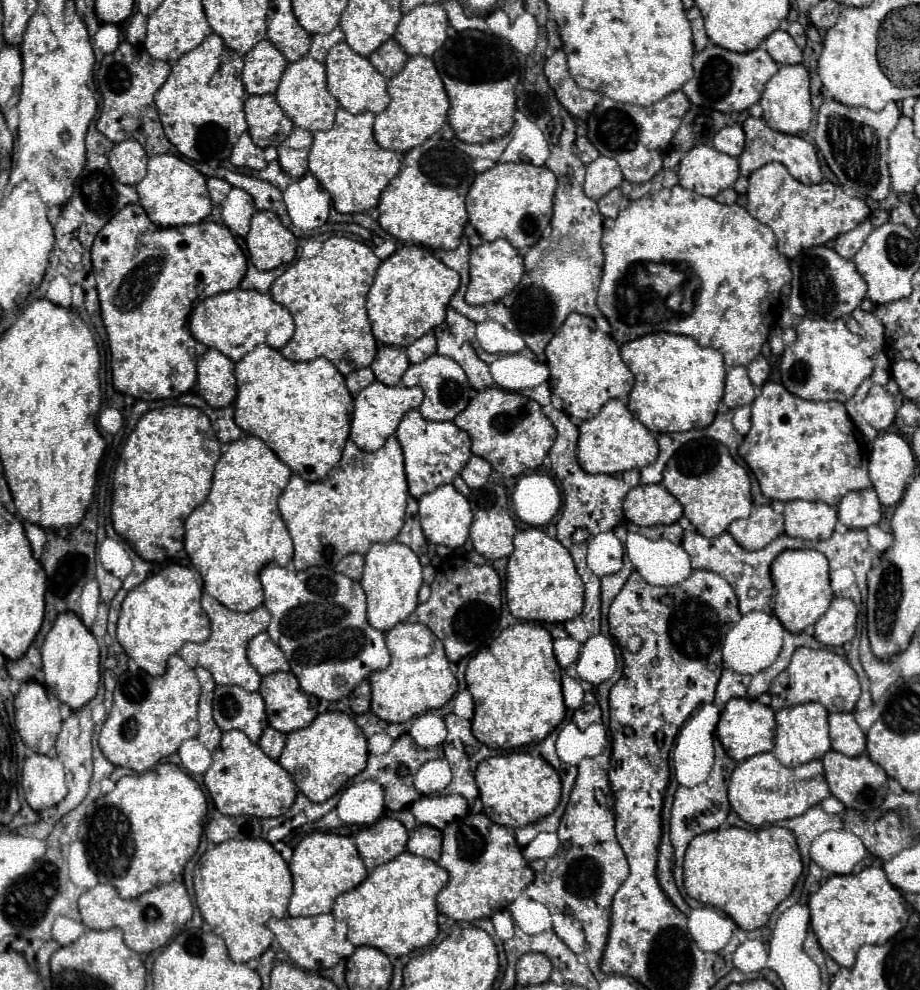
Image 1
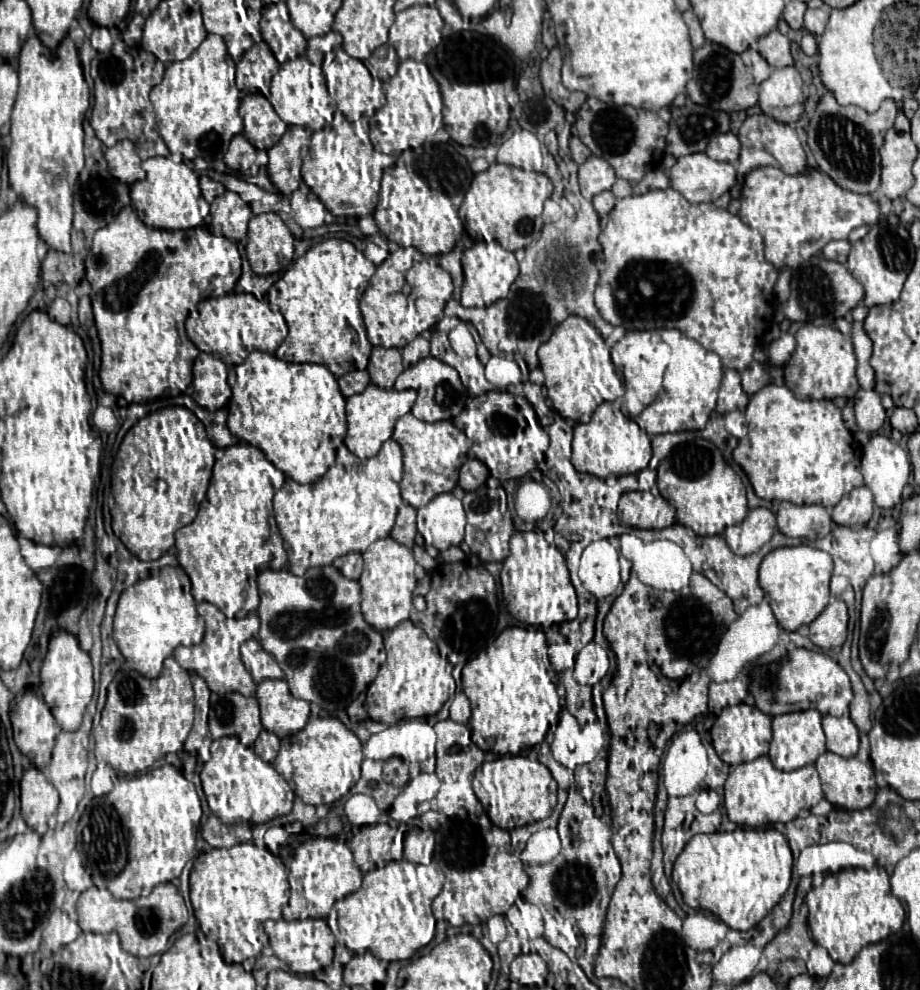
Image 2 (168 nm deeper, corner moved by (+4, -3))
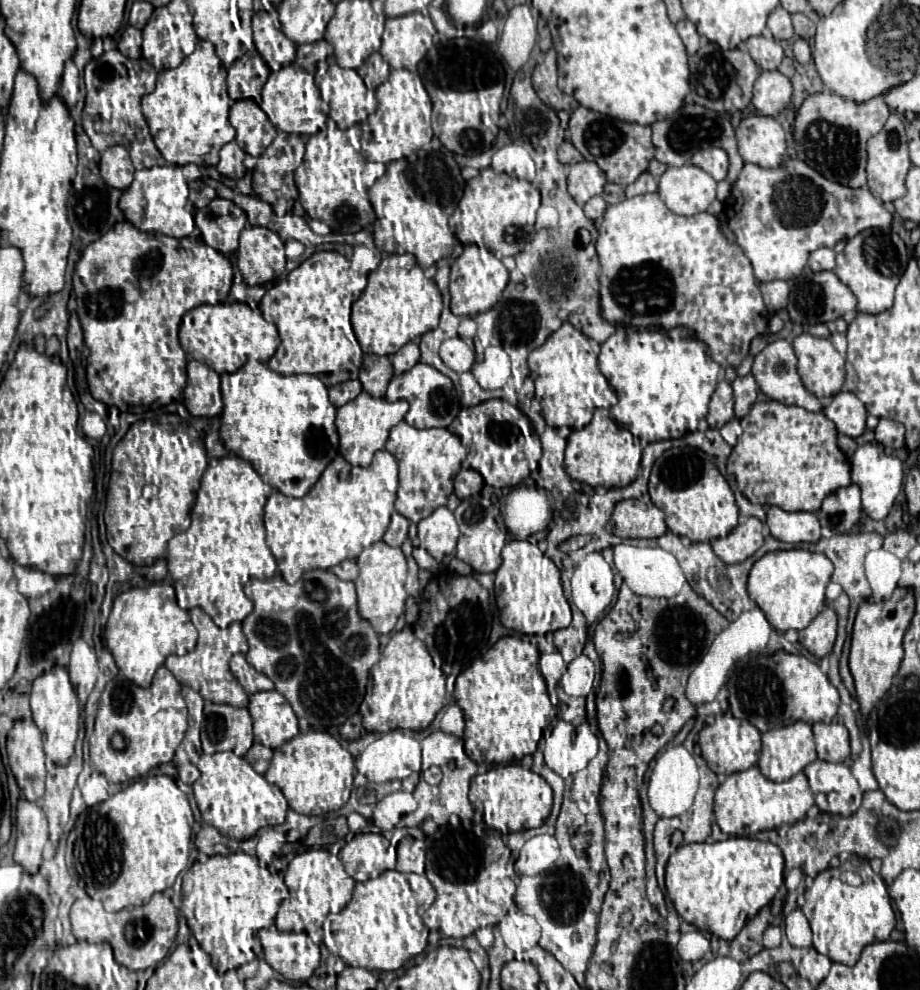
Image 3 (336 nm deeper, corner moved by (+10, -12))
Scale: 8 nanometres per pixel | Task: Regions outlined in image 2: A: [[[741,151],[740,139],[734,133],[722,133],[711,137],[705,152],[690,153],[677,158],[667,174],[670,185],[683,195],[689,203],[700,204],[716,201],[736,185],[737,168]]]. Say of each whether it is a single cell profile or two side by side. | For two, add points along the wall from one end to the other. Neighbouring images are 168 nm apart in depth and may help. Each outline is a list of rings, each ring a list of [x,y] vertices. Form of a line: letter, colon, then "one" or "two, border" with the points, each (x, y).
A: two, border (704, 152), (711, 158), (735, 165)

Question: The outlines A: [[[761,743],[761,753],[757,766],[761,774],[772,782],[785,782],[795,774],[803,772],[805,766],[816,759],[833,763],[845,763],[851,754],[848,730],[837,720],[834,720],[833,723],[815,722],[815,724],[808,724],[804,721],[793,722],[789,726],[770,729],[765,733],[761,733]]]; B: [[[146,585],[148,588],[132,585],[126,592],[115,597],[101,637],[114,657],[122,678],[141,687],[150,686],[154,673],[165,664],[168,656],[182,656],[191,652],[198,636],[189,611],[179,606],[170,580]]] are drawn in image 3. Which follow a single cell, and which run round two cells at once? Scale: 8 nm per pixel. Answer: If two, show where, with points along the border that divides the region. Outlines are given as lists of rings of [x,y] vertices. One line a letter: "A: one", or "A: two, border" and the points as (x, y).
A: two, border (811, 724), (815, 752), (818, 758)
B: one

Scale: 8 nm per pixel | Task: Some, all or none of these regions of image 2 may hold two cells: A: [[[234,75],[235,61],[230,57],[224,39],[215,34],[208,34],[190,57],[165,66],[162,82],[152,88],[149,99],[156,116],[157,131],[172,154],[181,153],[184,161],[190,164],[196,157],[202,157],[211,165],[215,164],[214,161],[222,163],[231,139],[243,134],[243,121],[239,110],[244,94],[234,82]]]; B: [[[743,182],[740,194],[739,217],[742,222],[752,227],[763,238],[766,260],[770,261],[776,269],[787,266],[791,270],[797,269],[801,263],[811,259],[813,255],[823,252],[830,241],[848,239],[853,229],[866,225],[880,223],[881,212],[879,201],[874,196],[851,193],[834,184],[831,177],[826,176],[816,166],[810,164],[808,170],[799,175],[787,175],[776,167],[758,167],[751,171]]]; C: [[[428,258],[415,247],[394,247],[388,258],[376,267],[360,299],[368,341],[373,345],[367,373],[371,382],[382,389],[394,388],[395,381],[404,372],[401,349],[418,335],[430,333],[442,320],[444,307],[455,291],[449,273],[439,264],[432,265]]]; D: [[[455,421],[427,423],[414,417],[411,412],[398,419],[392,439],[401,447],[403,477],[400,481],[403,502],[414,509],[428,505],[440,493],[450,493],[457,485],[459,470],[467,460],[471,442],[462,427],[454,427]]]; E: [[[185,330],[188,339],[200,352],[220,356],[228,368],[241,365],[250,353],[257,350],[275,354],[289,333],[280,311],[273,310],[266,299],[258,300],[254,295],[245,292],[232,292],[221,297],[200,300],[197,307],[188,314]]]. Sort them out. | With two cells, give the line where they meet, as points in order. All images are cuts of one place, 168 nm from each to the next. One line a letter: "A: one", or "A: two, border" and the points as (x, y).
A: one
B: one
C: two, border (373, 346), (395, 347), (400, 350)
D: one
E: one

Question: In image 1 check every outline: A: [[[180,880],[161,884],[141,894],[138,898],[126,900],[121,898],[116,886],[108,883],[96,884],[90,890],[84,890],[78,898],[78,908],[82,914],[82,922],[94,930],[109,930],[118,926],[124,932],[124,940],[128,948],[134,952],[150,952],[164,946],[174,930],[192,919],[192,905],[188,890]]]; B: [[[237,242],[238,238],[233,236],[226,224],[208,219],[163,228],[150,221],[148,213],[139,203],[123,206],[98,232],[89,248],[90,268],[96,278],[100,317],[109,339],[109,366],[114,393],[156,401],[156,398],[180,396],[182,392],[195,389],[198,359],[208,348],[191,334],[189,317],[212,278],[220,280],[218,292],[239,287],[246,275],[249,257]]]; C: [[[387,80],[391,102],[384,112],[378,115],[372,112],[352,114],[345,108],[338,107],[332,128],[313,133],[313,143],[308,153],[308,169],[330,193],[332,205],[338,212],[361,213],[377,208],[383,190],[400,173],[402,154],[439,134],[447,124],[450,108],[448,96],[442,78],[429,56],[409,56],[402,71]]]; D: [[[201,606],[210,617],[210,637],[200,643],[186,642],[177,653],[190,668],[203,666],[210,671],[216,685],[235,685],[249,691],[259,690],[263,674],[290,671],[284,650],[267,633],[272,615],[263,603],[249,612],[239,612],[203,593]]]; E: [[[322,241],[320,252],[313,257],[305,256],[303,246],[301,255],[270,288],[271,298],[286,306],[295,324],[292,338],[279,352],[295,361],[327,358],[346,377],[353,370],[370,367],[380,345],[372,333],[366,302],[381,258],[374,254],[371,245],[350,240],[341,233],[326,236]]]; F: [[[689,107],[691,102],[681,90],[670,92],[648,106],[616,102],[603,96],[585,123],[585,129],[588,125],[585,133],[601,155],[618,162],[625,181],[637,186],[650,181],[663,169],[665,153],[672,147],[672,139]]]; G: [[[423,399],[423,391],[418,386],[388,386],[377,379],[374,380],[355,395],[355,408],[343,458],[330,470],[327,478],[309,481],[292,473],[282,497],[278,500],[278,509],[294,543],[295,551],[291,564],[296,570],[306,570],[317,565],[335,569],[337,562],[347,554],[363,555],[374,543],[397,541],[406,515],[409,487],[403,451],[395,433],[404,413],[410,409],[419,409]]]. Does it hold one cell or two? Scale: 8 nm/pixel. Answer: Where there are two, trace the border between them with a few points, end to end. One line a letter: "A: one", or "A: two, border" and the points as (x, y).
A: one
B: one
C: two, border (375, 115), (372, 124), (375, 141), (401, 154)
D: two, border (267, 634), (264, 631), (260, 631), (247, 644), (246, 648), (247, 660), (262, 674)
E: one
F: one
G: two, border (394, 435), (391, 434), (375, 450), (362, 449), (351, 439), (348, 439)

